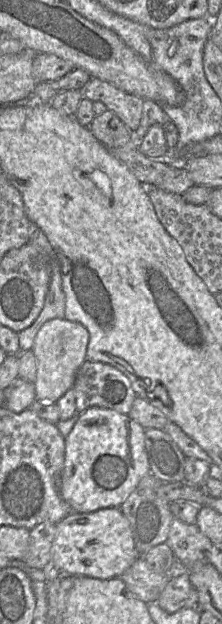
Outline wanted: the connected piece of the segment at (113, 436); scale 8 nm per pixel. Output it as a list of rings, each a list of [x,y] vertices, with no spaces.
[[[89,407],[78,415],[72,430],[64,438],[64,466],[58,485],[60,496],[72,512],[89,513],[100,508],[120,507],[140,480],[149,474],[144,431],[128,414],[113,409]]]

